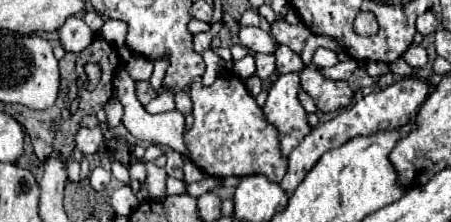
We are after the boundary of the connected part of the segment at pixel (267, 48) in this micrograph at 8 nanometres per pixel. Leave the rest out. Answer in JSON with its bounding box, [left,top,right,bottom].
[239,27,277,53]

